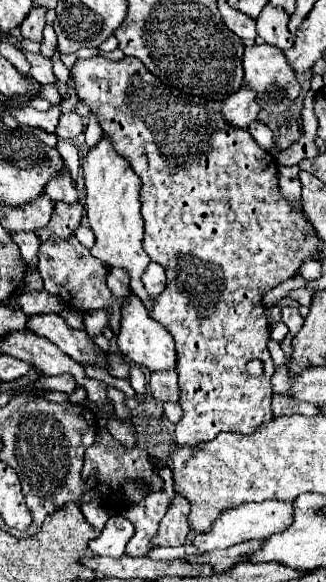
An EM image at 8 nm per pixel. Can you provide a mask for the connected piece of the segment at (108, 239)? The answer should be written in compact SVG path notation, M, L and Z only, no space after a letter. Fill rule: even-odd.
M103 137L97 147L89 151L89 155L81 161L83 173L85 173L85 211L89 219L89 227L95 233L95 245L91 247L93 257L101 259L109 267L121 267L129 273L131 279L131 291L143 301L149 310L153 307L153 302L147 295L143 283L141 283L141 273L149 265L149 255L141 247L143 241L143 217L141 217L141 203L139 203L139 187L141 181L133 173L131 165L117 155L113 145L109 145L109 139Z

